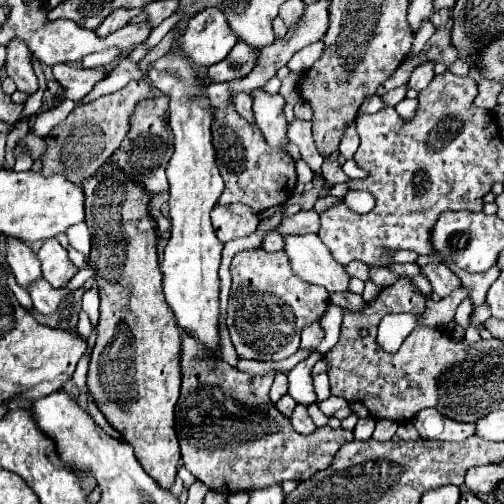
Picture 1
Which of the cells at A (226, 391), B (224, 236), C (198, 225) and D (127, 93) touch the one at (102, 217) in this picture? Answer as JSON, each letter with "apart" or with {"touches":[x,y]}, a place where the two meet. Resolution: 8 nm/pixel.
{"A":{"touches":[178,398]},"B":"apart","C":{"touches":[165,299]},"D":{"touches":[95,173]}}

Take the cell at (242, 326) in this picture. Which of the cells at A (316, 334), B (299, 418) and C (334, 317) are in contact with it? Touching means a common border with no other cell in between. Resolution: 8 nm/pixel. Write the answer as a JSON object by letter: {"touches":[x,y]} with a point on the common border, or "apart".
{"A":{"touches":[301,331]},"B":"apart","C":{"touches":[325,311]}}

